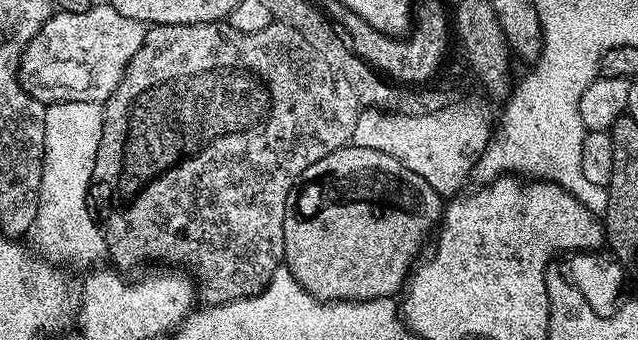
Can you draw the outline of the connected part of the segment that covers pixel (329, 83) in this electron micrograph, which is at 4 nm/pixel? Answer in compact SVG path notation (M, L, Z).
M212 21L211 23L191 23L190 25L154 25L148 30L143 39L143 47L139 47L139 51L135 51L135 55L131 59L131 63L125 69L125 77L119 83L119 87L115 87L115 91L103 103L105 110L105 118L103 119L103 139L99 139L99 155L95 155L95 167L91 175L91 183L89 184L89 195L91 198L92 208L95 210L95 220L101 227L101 234L105 237L105 252L108 260L112 262L118 270L133 269L136 265L145 265L148 261L162 261L162 266L176 267L178 270L184 271L193 278L195 282L196 292L199 294L206 306L222 305L223 303L231 303L238 301L244 297L255 295L260 289L265 289L267 283L271 279L271 275L278 269L285 259L285 244L283 243L283 219L285 218L285 208L287 207L287 195L291 191L291 187L303 175L303 171L307 171L307 167L311 167L311 163L319 163L319 159L323 159L327 155L331 155L331 151L339 151L344 145L350 144L353 140L353 132L355 131L355 123L359 106L355 99L355 91L351 91L347 79L338 77L333 66L329 64L329 60L321 54L315 47L311 47L311 43L307 43L307 39L303 39L303 35L299 35L299 31L295 31L295 27L290 25L282 25L274 23L263 27L263 31L235 31L235 27L231 27L225 21Z

